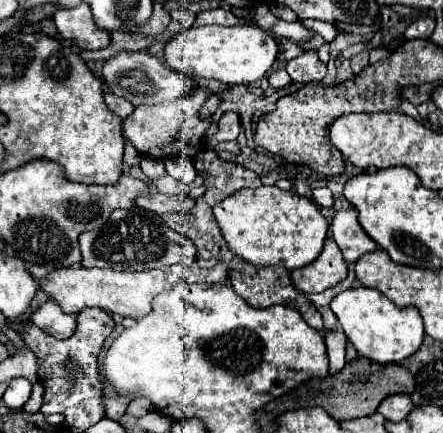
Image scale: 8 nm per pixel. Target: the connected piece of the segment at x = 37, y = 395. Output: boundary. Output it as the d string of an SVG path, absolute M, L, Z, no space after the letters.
M41 382L32 385L32 394L28 402L24 406L24 410L28 413L36 413L40 411L43 402L44 387Z

